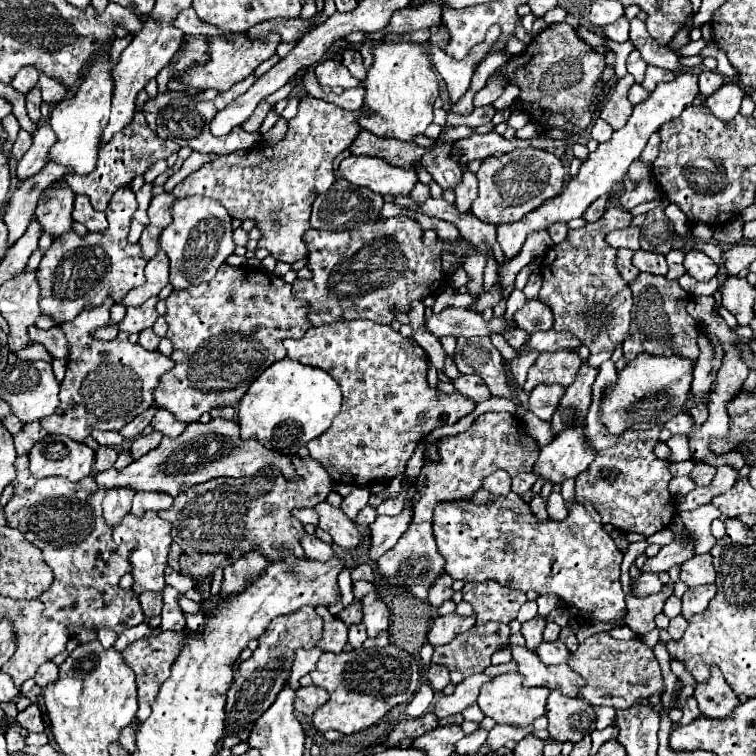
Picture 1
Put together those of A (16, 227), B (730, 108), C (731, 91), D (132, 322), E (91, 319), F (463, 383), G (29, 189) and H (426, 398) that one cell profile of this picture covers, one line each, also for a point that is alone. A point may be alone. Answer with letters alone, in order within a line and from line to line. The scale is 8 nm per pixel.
A G
B C
D
E
F
H

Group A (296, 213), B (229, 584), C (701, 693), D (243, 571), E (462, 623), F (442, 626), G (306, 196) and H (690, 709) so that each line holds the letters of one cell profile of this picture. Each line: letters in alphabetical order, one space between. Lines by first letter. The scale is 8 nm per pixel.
A G
B D
C
E F
H

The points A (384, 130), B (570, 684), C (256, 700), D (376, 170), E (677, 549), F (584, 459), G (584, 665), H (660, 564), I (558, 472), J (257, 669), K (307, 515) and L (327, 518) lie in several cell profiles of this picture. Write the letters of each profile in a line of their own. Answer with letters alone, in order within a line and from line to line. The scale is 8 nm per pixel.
A
B
C J
D
E H
F I
G
K
L

